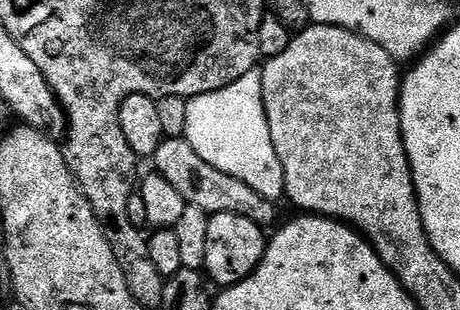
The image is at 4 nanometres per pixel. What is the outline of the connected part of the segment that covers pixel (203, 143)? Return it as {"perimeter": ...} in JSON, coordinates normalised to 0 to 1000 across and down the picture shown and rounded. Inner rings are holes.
{"perimeter":[[[541,242],[520,248],[502,274],[476,287],[467,300],[426,306],[402,335],[407,377],[402,381],[402,429],[398,445],[413,461],[424,497],[439,506],[443,523],[457,526],[467,545],[498,561],[507,574],[533,590],[546,606],[567,610],[585,603],[598,577],[598,529],[602,497],[589,468],[585,410],[576,397],[576,342],[567,332],[567,297],[554,287],[554,268]]]}

